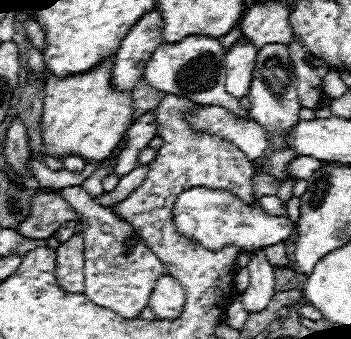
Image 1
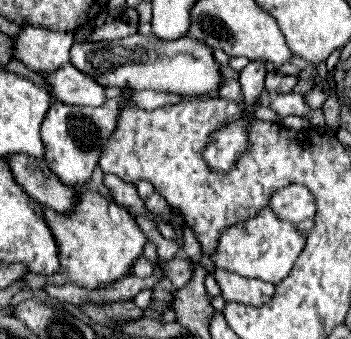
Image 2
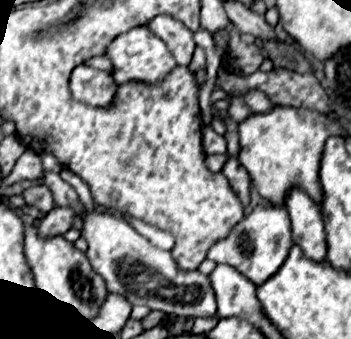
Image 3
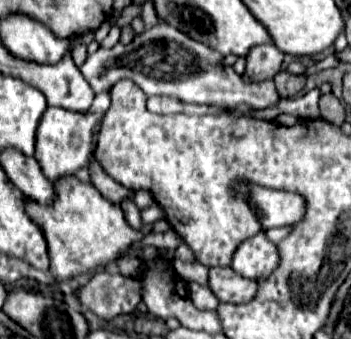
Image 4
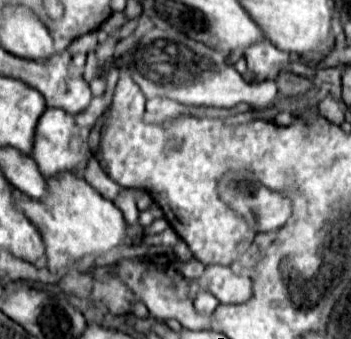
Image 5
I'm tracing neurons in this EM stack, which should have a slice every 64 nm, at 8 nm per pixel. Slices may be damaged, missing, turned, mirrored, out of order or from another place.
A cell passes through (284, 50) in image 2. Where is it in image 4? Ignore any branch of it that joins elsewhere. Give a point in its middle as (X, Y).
(209, 10)

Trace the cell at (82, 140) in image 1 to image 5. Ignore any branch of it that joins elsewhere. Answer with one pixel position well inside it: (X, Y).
(73, 222)

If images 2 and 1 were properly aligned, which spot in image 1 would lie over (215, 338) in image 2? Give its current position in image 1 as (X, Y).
(16, 238)

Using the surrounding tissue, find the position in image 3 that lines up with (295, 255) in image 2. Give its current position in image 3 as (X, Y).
(108, 39)

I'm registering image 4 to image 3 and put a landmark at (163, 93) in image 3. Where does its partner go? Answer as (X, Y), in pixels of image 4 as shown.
(221, 232)

